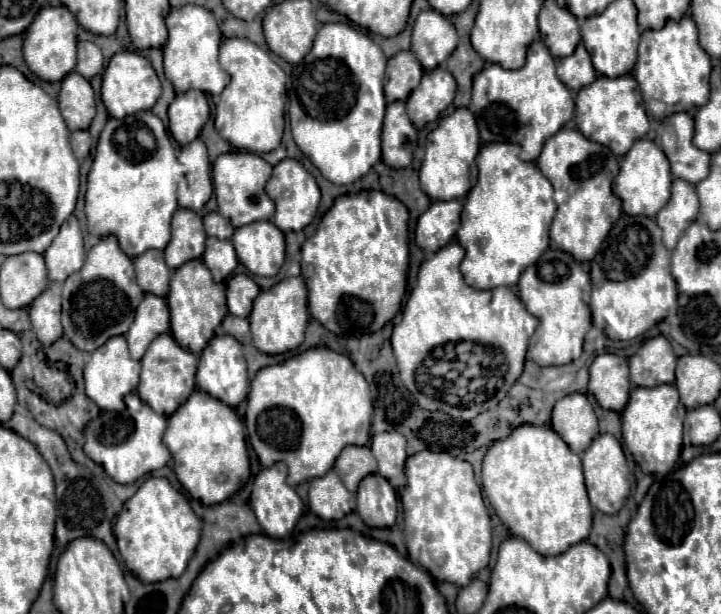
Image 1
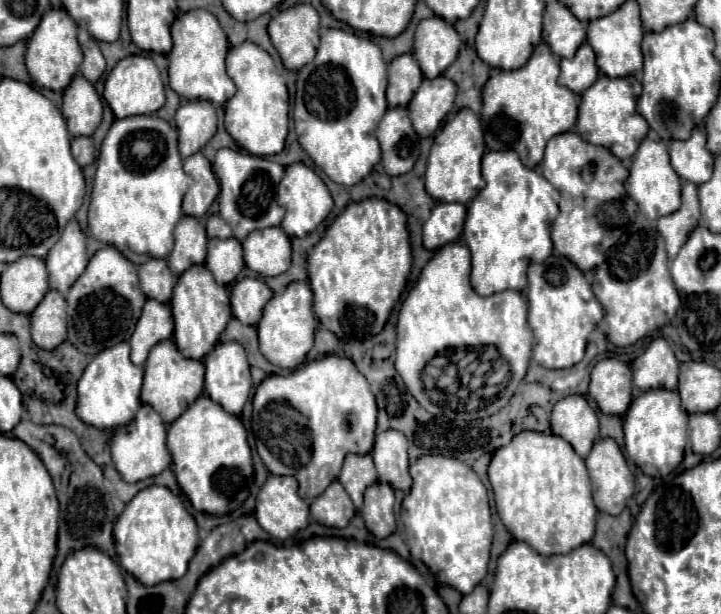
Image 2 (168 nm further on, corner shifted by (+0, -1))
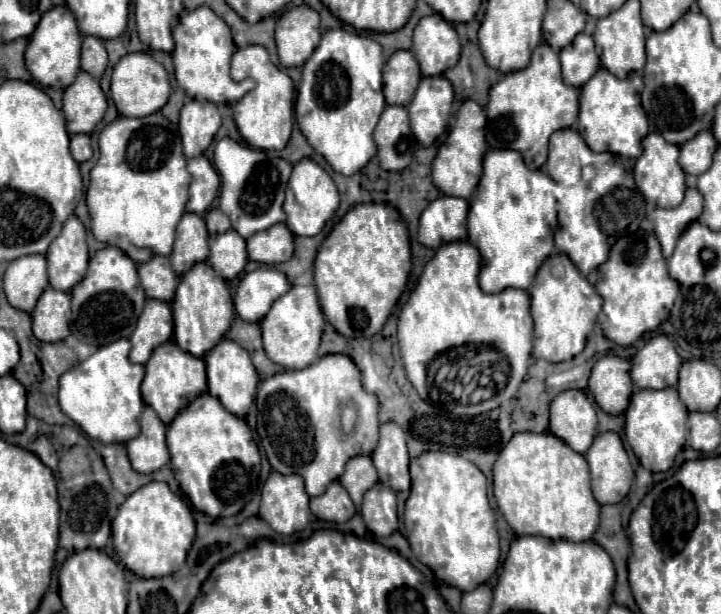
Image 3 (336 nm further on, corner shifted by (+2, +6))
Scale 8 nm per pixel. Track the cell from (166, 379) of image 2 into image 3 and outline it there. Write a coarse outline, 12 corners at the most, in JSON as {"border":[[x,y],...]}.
{"border":[[173,341],[153,349],[143,401],[165,425],[207,391],[203,359]]}

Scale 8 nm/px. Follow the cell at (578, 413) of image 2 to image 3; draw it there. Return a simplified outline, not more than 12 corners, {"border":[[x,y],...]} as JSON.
{"border":[[583,391],[551,403],[549,431],[573,451],[593,443],[597,415]]}

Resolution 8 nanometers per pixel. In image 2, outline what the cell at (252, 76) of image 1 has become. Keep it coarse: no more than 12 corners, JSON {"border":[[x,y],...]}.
{"border":[[229,50],[225,128],[253,156],[279,154],[289,92],[273,58]]}

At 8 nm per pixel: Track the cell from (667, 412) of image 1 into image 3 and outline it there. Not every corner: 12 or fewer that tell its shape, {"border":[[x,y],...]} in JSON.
{"border":[[677,389],[637,391],[624,435],[641,465],[667,471],[685,445]]}

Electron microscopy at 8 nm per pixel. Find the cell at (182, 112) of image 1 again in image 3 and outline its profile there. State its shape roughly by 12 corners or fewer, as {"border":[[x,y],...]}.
{"border":[[189,99],[179,115],[185,157],[201,155],[221,127],[215,103]]}

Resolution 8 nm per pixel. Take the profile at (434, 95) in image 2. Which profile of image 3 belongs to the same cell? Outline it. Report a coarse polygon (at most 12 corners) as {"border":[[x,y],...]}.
{"border":[[423,77],[407,105],[413,133],[431,145],[447,127],[453,85]]}

